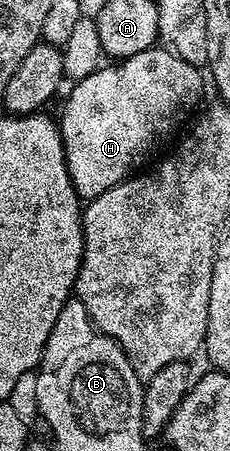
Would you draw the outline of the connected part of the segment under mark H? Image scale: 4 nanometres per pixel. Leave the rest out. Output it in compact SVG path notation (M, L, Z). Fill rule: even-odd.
M155 47L119 60L117 64L99 67L94 73L77 82L65 99L62 109L62 146L66 152L68 175L79 198L89 199L104 195L121 181L127 180L135 171L141 170L146 156L178 129L186 112L202 97L202 77L199 66L184 63L175 53Z

